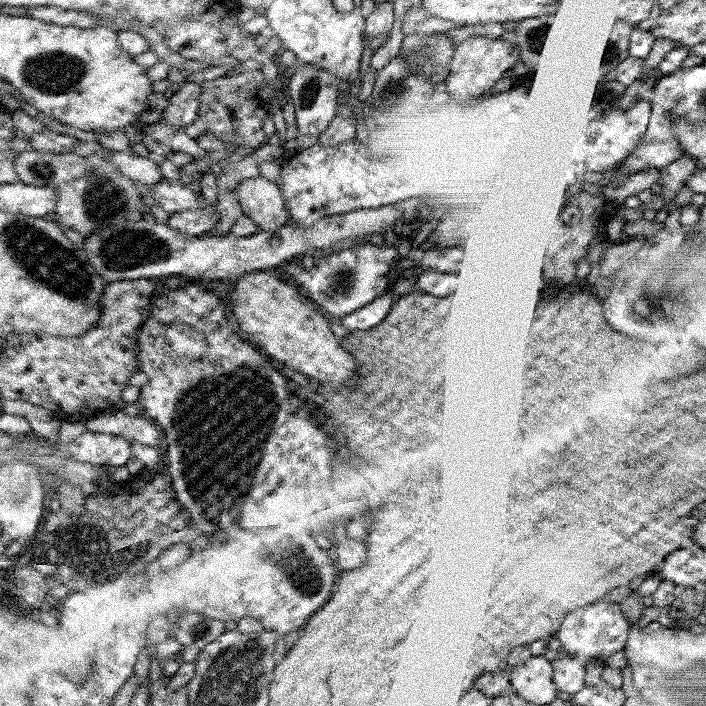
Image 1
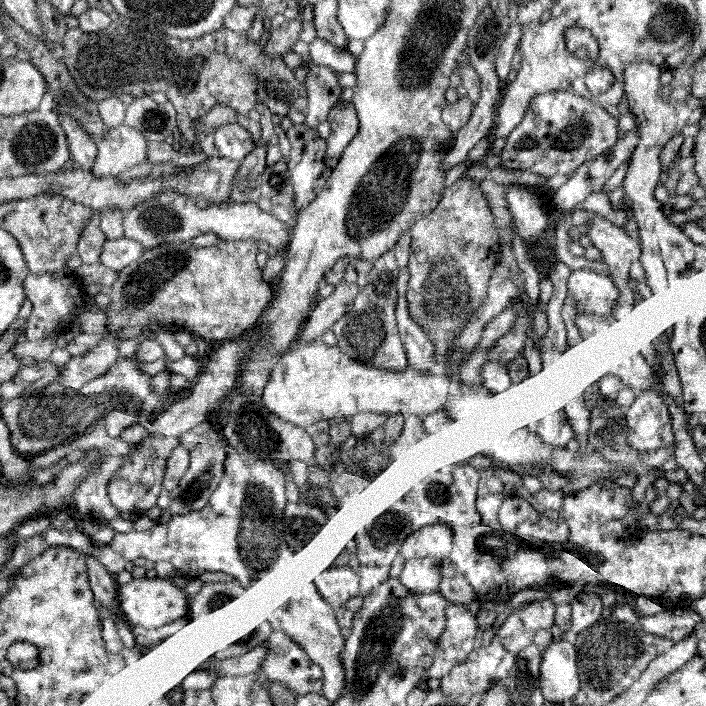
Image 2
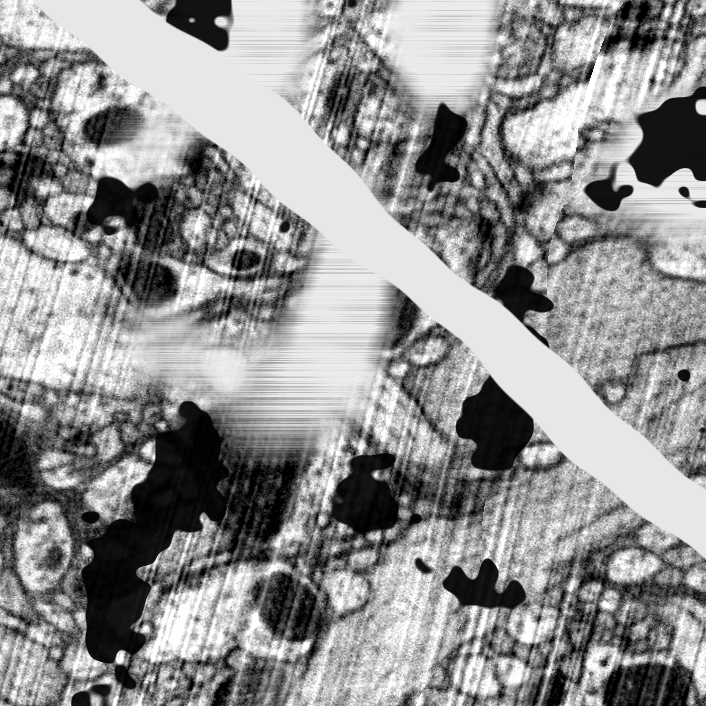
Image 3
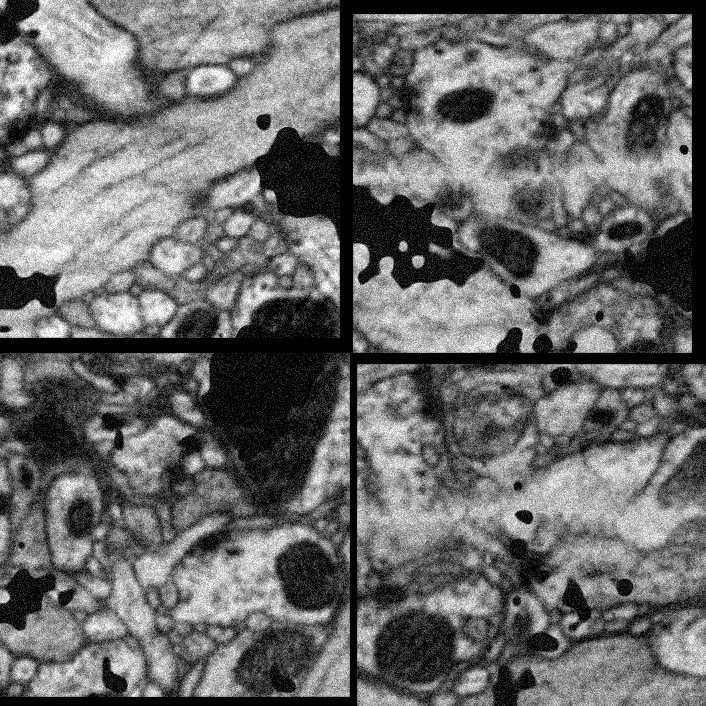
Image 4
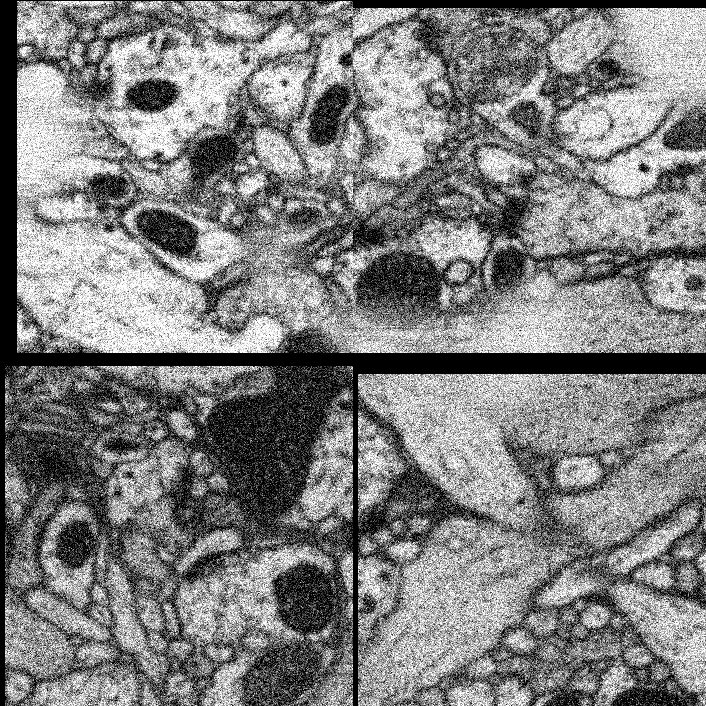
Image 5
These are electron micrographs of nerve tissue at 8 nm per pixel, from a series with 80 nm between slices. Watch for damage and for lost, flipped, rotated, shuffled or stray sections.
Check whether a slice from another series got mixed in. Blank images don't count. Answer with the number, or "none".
2

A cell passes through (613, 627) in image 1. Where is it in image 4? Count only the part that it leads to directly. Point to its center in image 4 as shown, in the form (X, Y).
(172, 256)

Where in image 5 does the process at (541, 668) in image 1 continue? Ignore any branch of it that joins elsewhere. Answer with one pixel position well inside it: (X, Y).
(475, 701)

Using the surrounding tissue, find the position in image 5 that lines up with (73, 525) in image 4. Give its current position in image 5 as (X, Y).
(70, 547)

